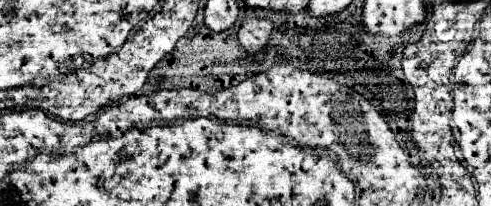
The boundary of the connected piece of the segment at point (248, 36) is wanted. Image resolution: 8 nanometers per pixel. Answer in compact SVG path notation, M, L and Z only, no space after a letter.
M243 18L241 26L239 26L239 42L241 46L249 52L249 54L257 54L261 52L271 36L273 30L273 22L271 20L263 20L263 18Z

